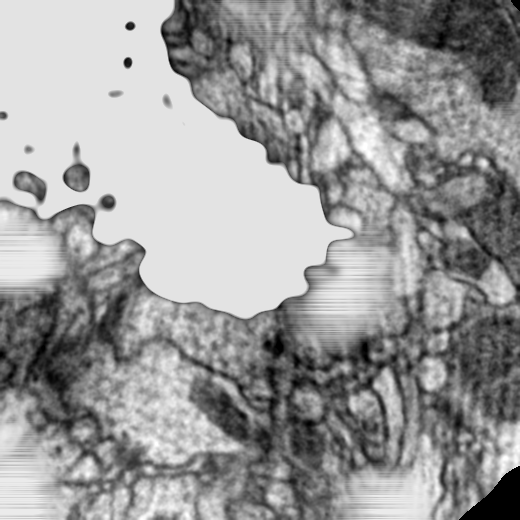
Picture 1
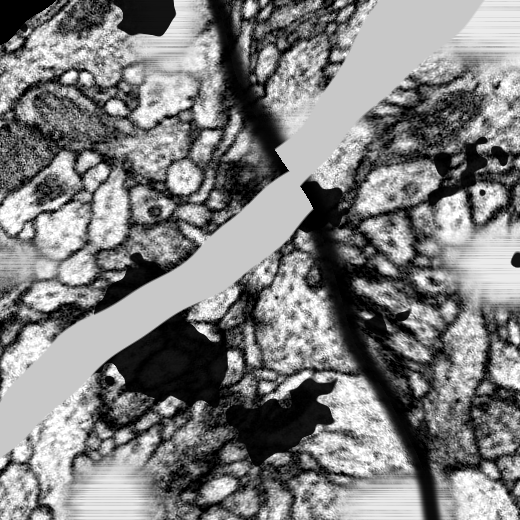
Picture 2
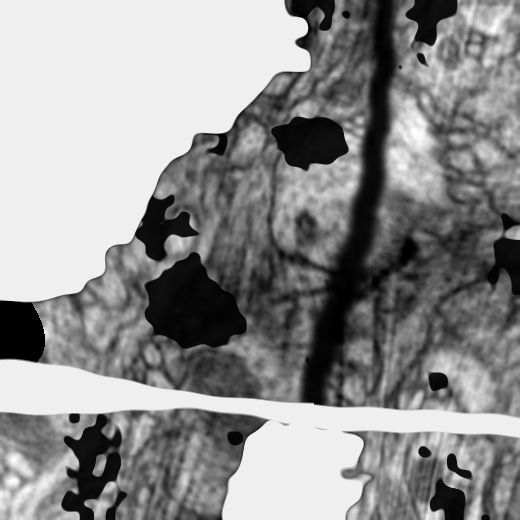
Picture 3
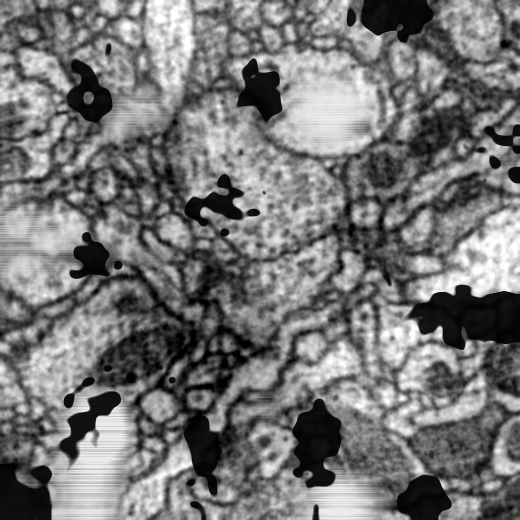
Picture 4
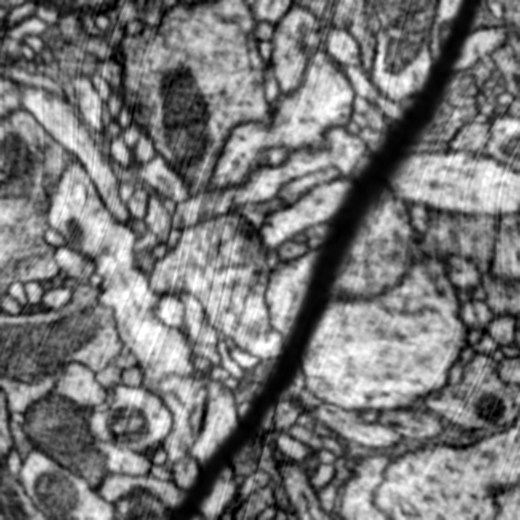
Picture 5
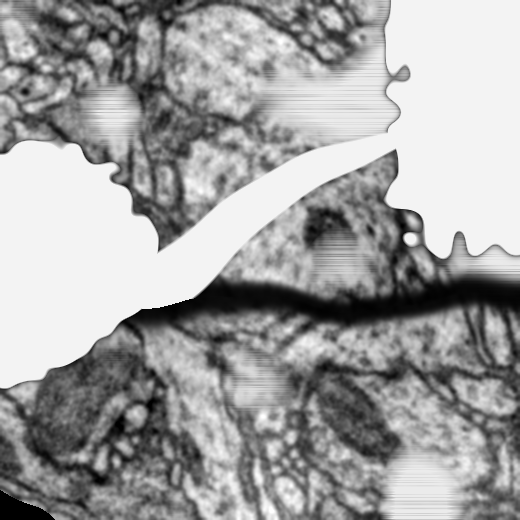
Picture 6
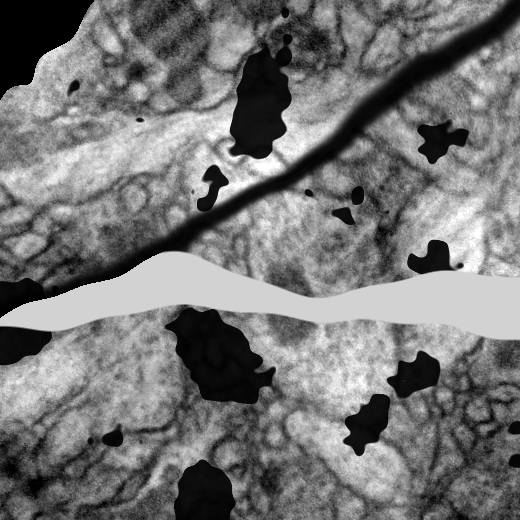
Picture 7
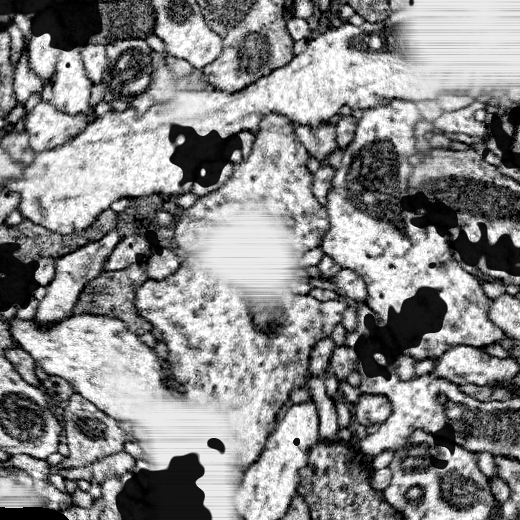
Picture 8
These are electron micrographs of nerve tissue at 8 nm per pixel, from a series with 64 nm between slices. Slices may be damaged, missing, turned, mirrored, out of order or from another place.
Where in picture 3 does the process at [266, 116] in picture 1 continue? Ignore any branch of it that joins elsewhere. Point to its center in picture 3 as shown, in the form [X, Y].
[171, 351]

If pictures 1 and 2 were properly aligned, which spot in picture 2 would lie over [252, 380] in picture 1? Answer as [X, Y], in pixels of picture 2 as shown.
[278, 365]

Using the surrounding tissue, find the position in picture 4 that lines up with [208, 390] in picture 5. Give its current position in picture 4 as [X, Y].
[392, 308]

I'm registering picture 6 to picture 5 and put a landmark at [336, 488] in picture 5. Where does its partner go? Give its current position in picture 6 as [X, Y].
[93, 14]

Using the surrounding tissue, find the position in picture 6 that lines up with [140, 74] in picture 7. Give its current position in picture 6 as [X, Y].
[121, 425]

